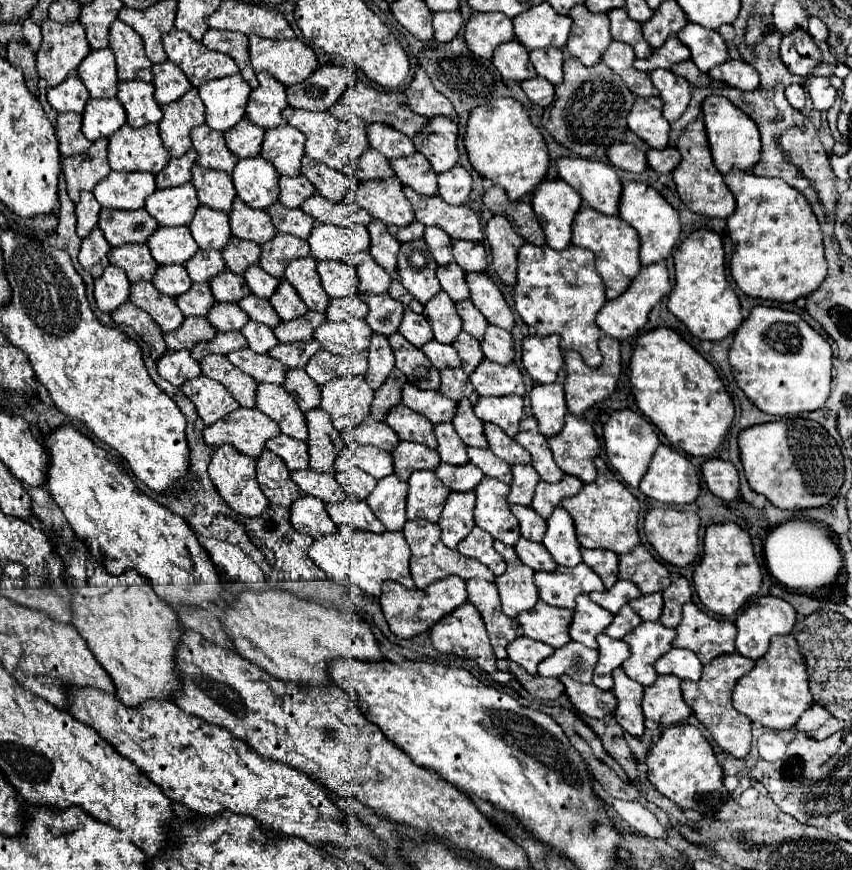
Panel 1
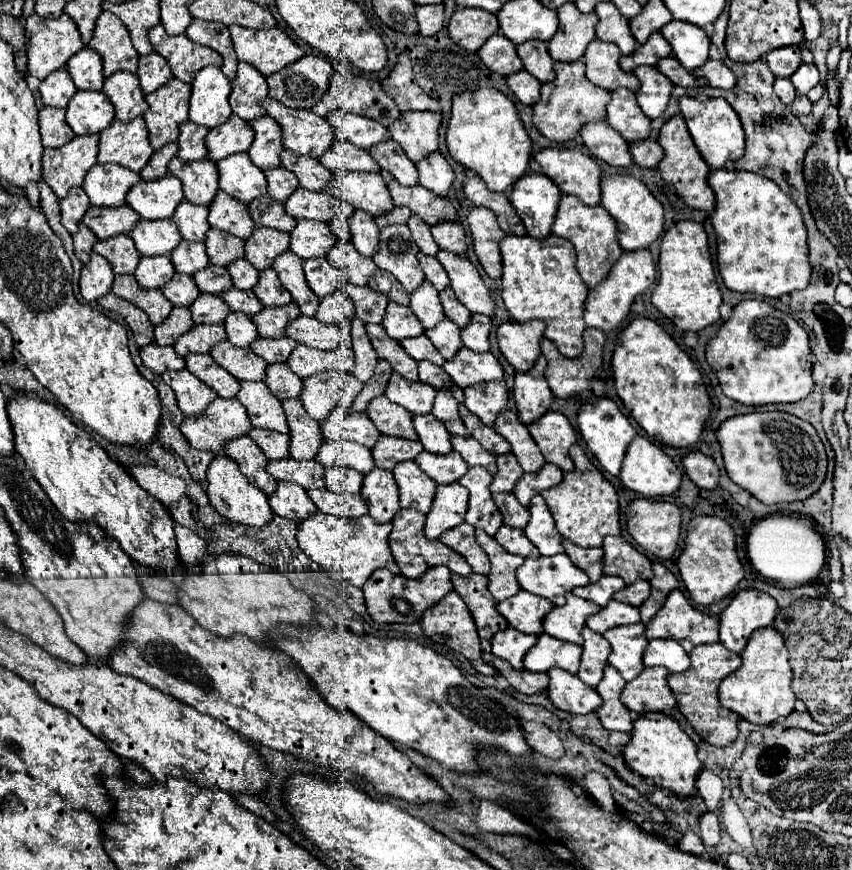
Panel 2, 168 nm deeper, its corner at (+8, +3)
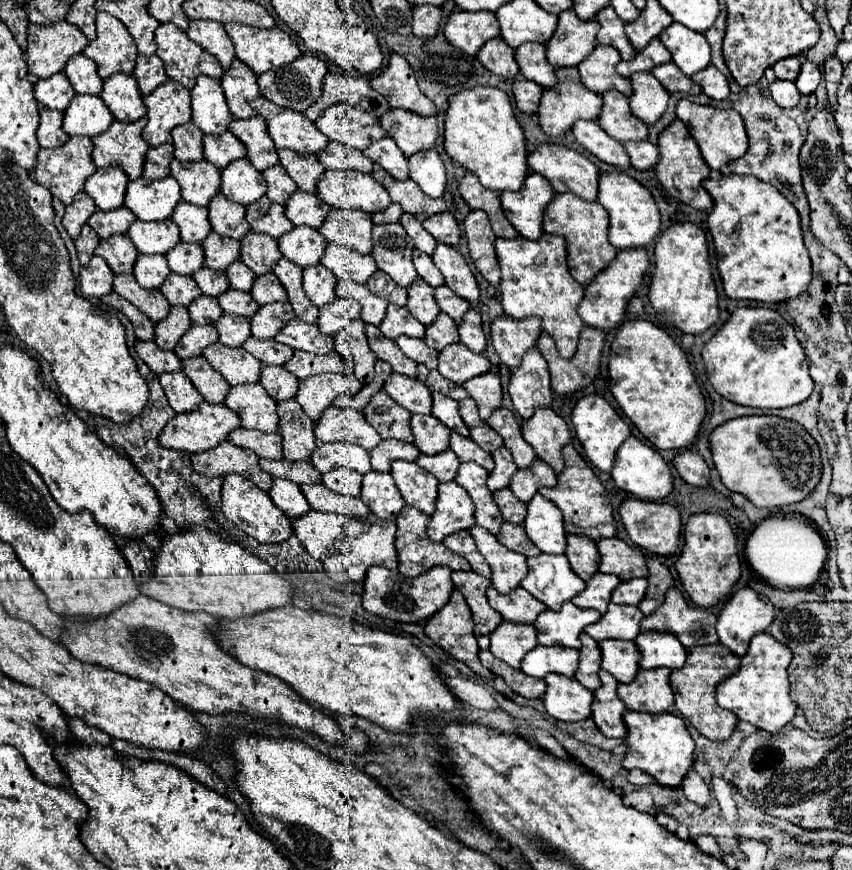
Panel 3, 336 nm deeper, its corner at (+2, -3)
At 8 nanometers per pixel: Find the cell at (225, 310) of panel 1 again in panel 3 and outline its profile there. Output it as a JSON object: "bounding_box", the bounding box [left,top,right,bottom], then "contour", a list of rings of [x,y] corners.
{"bounding_box":[188,296,224,324],"contour":[[[200,296],[196,298],[190,306],[188,306],[190,318],[194,324],[214,324],[224,312],[218,304],[216,298],[208,298],[208,296]]]}

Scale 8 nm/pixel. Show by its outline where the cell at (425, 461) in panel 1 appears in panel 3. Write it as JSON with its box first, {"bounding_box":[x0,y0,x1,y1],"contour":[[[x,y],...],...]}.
{"bounding_box":[370,440,420,472],"contour":[[[382,440],[378,444],[378,448],[374,448],[370,452],[372,468],[378,472],[390,472],[392,462],[396,462],[396,460],[416,462],[418,456],[420,456],[420,450],[416,448],[416,444],[408,444],[408,442],[400,442],[400,440]]]}

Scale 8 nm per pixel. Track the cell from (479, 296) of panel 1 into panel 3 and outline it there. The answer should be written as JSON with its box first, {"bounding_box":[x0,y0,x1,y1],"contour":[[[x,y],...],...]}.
{"bounding_box":[432,244,480,306],"contour":[[[438,244],[432,260],[436,264],[436,268],[442,272],[446,286],[452,288],[460,298],[468,300],[472,306],[476,306],[480,302],[480,286],[470,270],[470,266],[466,264],[464,256],[446,244]]]}

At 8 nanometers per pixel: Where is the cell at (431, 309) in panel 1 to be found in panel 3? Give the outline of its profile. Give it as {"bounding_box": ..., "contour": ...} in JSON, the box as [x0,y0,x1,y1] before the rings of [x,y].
{"bounding_box":[406,278,440,326],"contour":[[[418,278],[416,286],[408,288],[408,304],[406,306],[412,312],[412,316],[416,320],[420,320],[424,326],[430,326],[436,320],[436,316],[440,314],[432,286],[420,278]]]}

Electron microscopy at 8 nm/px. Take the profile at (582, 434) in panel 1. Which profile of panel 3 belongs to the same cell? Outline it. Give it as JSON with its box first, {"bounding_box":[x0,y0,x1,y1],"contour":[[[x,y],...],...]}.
{"bounding_box":[522,408,572,474],"contour":[[[540,408],[536,416],[526,420],[522,424],[522,436],[532,444],[538,458],[550,464],[556,474],[564,470],[562,448],[572,442],[572,434],[566,422],[552,408]]]}

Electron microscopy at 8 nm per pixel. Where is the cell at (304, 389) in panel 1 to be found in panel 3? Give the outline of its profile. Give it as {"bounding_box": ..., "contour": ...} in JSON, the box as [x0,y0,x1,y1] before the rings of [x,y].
{"bounding_box":[260,366,300,402],"contour":[[[264,366],[260,384],[276,402],[282,402],[282,400],[292,400],[296,396],[300,380],[284,366]]]}

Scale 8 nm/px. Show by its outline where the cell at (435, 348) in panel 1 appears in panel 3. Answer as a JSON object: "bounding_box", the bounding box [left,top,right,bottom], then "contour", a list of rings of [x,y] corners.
{"bounding_box":[396,336,438,370],"contour":[[[400,336],[396,340],[396,344],[400,346],[400,350],[412,358],[416,364],[424,364],[428,370],[436,370],[438,368],[438,352],[428,348],[424,344],[424,340],[420,338],[410,338],[410,336]]]}

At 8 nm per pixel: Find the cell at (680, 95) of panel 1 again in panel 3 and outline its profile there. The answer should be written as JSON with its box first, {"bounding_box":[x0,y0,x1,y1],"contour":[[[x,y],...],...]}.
{"bounding_box":[630,72,670,126],"contour":[[[638,72],[630,80],[634,88],[634,94],[630,96],[630,110],[650,126],[664,114],[670,92],[650,72]]]}

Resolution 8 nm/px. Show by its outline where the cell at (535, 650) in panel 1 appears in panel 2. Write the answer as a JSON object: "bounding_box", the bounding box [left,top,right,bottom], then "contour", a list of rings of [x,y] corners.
{"bounding_box":[492,626,536,670],"contour":[[[508,626],[508,630],[500,630],[498,634],[494,634],[492,638],[492,654],[510,662],[512,668],[522,670],[522,658],[524,654],[530,650],[530,646],[536,644],[534,634],[522,634],[520,630],[514,630],[512,626]]]}

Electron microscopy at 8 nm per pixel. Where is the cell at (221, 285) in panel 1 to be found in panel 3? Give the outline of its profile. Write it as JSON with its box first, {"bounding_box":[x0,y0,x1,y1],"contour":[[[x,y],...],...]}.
{"bounding_box":[192,268,230,296],"contour":[[[200,268],[200,272],[192,274],[192,278],[196,280],[198,288],[202,290],[202,294],[206,296],[220,296],[224,294],[228,288],[230,288],[230,282],[226,278],[224,272],[216,272],[216,270],[210,270],[210,268]]]}

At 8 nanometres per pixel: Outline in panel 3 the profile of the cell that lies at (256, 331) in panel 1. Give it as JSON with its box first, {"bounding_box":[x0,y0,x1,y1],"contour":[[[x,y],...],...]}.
{"bounding_box":[216,314,252,346],"contour":[[[224,314],[216,324],[216,330],[220,334],[220,342],[226,346],[242,346],[252,334],[250,334],[250,320],[244,316]]]}

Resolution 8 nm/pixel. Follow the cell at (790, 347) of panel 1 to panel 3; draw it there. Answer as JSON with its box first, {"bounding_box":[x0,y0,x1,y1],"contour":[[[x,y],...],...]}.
{"bounding_box":[702,308,814,408],"contour":[[[738,308],[706,342],[702,360],[714,390],[740,406],[788,408],[808,400],[814,388],[794,326],[770,308]]]}

